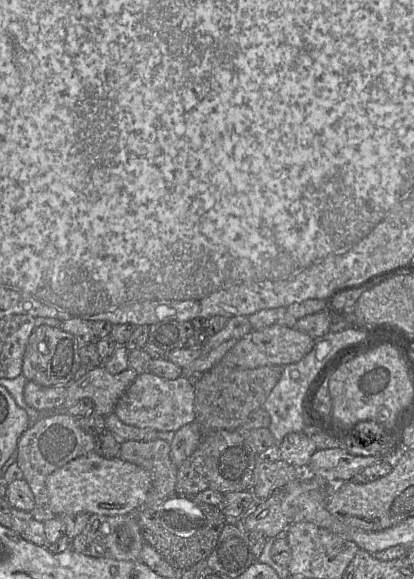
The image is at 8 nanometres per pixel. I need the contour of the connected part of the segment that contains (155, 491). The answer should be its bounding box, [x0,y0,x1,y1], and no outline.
[119,439,178,508]

